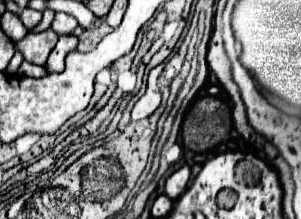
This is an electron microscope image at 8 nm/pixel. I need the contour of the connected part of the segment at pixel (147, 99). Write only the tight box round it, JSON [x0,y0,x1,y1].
[132,65,164,121]

